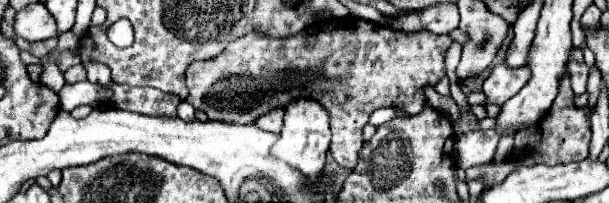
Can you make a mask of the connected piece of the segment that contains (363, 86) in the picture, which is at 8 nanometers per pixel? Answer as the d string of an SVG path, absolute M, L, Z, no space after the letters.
M330 18L318 24L312 24L302 30L302 50L298 48L298 62L290 64L288 52L292 38L272 38L262 34L260 30L252 30L246 36L230 42L222 54L212 60L194 62L186 70L186 86L190 90L188 102L202 110L210 120L230 122L230 124L254 124L264 112L272 112L272 108L286 108L290 102L298 98L310 98L320 102L330 116L332 139L329 151L334 160L352 170L358 164L362 128L368 124L370 114L378 108L398 106L408 114L420 114L426 106L424 88L434 86L440 78L446 76L444 70L444 54L452 42L450 36L436 36L430 32L402 34L392 32L386 26L360 20L360 18Z

